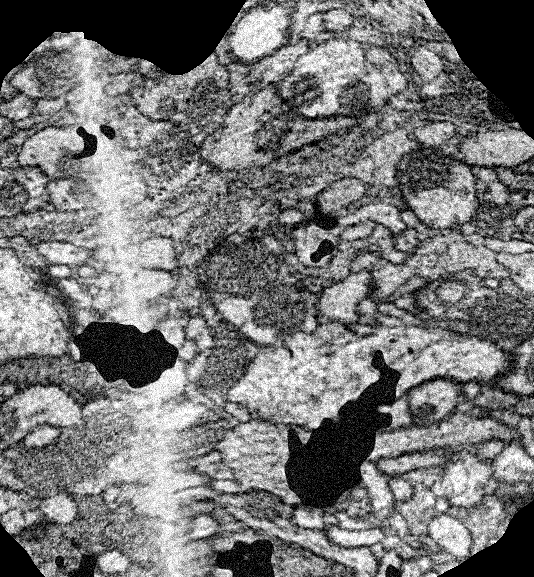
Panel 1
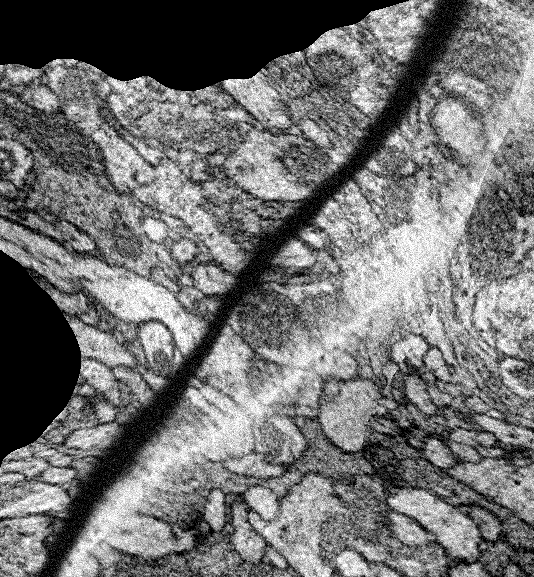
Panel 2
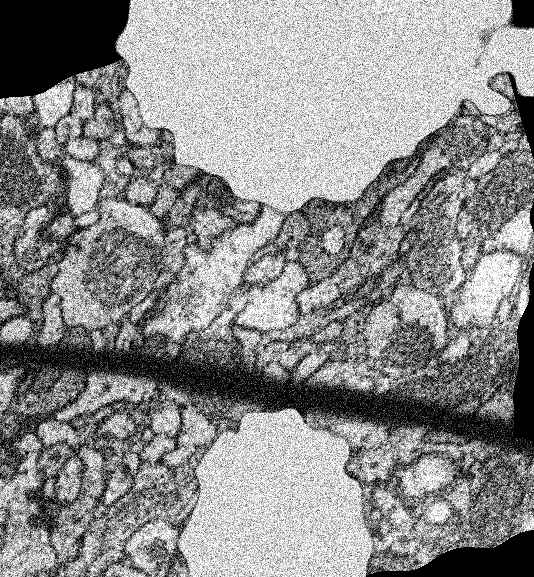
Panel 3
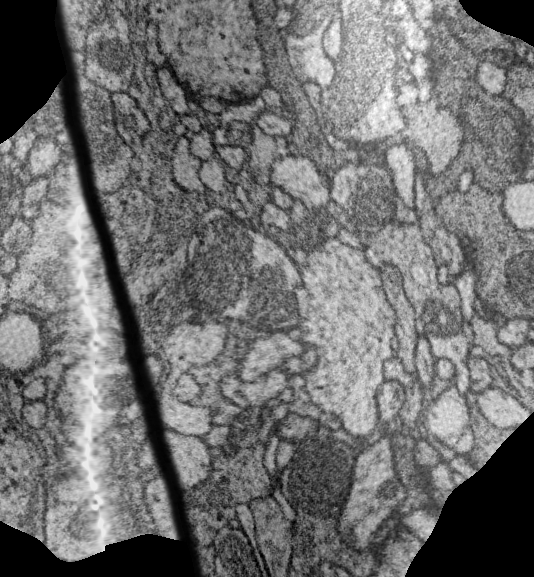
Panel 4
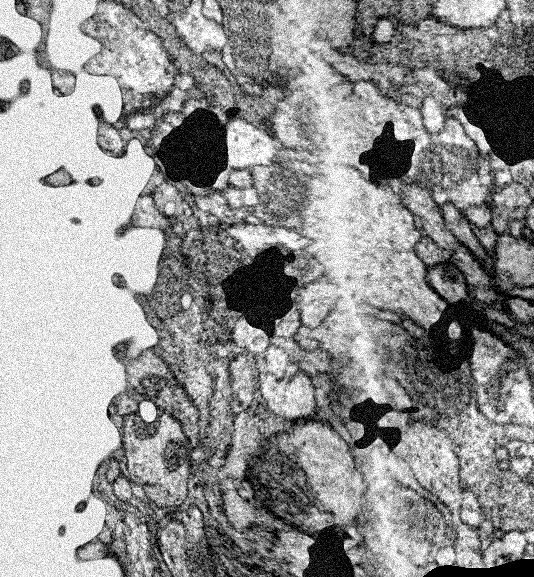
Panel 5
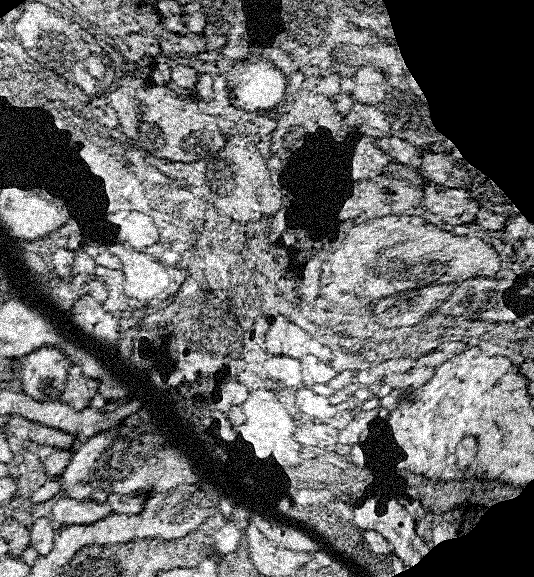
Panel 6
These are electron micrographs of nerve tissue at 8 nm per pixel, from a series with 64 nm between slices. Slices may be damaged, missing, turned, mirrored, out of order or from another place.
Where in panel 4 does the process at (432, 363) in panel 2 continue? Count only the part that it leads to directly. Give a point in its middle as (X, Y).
(202, 148)

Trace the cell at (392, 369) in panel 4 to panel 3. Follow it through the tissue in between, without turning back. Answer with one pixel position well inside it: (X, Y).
(206, 224)

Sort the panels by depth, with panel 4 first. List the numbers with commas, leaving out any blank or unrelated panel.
4, 5, 1, 6, 2, 3

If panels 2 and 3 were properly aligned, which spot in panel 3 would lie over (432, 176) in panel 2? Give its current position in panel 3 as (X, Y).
(376, 445)

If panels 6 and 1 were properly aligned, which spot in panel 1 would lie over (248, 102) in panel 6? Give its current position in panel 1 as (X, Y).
(264, 47)

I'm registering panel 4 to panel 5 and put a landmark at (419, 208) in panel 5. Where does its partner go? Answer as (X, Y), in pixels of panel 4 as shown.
(403, 332)

